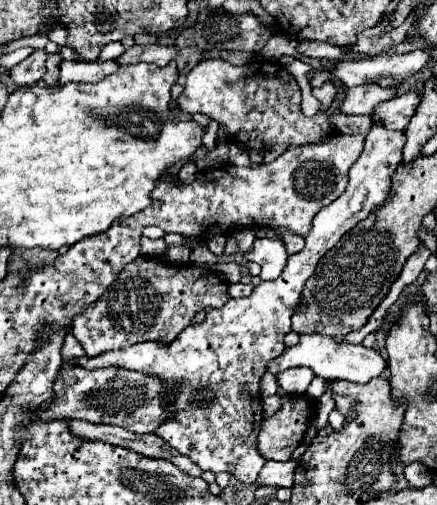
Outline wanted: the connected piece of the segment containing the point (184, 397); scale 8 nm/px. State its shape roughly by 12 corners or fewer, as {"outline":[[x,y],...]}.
{"outline":[[374,122],[346,194],[302,252],[174,342],[82,356],[166,384],[156,434],[202,470],[254,484],[260,378],[318,260],[402,162]]}

